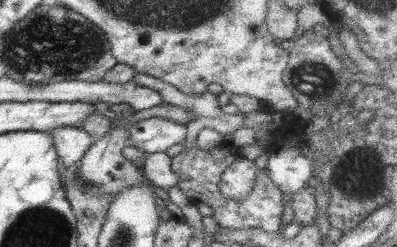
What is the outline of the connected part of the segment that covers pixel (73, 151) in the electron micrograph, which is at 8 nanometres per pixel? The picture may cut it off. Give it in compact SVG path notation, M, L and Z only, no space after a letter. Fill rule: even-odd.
M55 127L49 131L59 165L74 168L75 162L91 147L93 138L79 127Z

